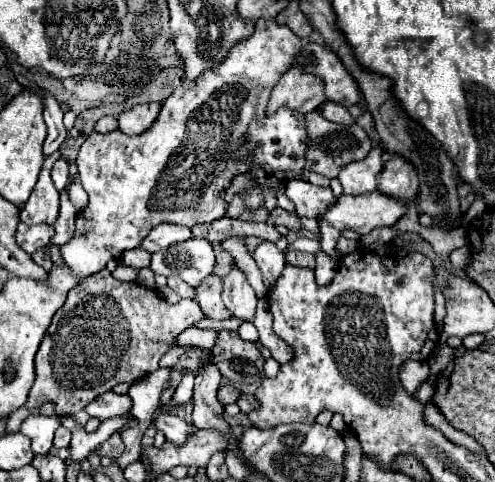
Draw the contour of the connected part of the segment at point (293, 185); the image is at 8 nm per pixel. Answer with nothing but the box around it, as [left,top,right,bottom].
[287,179,335,219]

